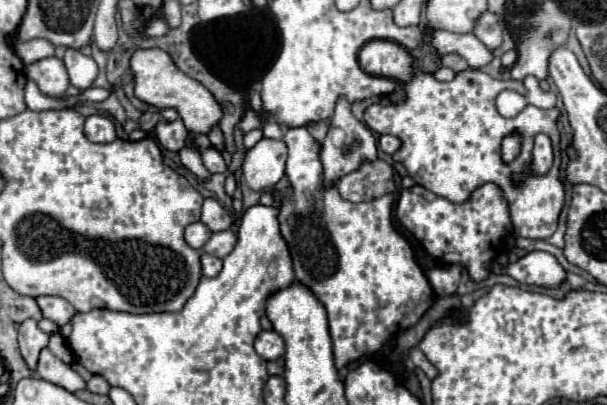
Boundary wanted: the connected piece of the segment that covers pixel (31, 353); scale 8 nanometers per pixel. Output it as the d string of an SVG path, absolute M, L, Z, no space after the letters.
M26 319L20 325L20 333L18 333L18 349L22 359L26 361L26 367L30 371L36 369L38 365L38 353L48 347L48 333L40 331L34 319Z

